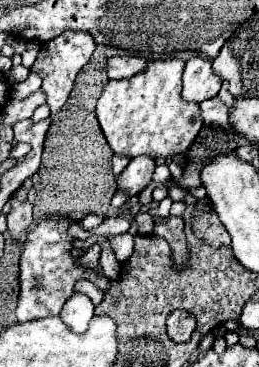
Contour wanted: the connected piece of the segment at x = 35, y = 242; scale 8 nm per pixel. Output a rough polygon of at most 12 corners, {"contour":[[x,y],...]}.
{"contour":[[45,219],[19,261],[21,323],[59,315],[77,279],[69,221]]}

